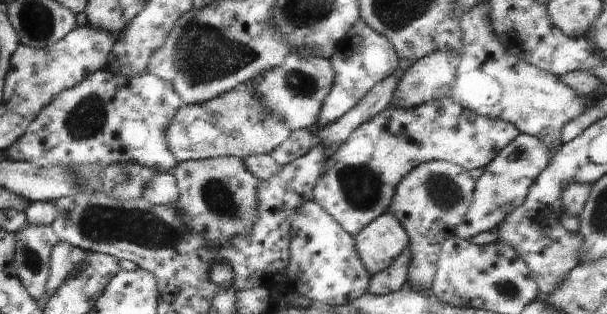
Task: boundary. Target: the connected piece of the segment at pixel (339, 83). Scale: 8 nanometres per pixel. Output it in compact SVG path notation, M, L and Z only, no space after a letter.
M363 23L353 24L347 31L346 36L337 43L330 62L334 71L334 82L325 96L316 129L325 127L345 115L375 87L376 83L388 78L401 65L391 42Z

